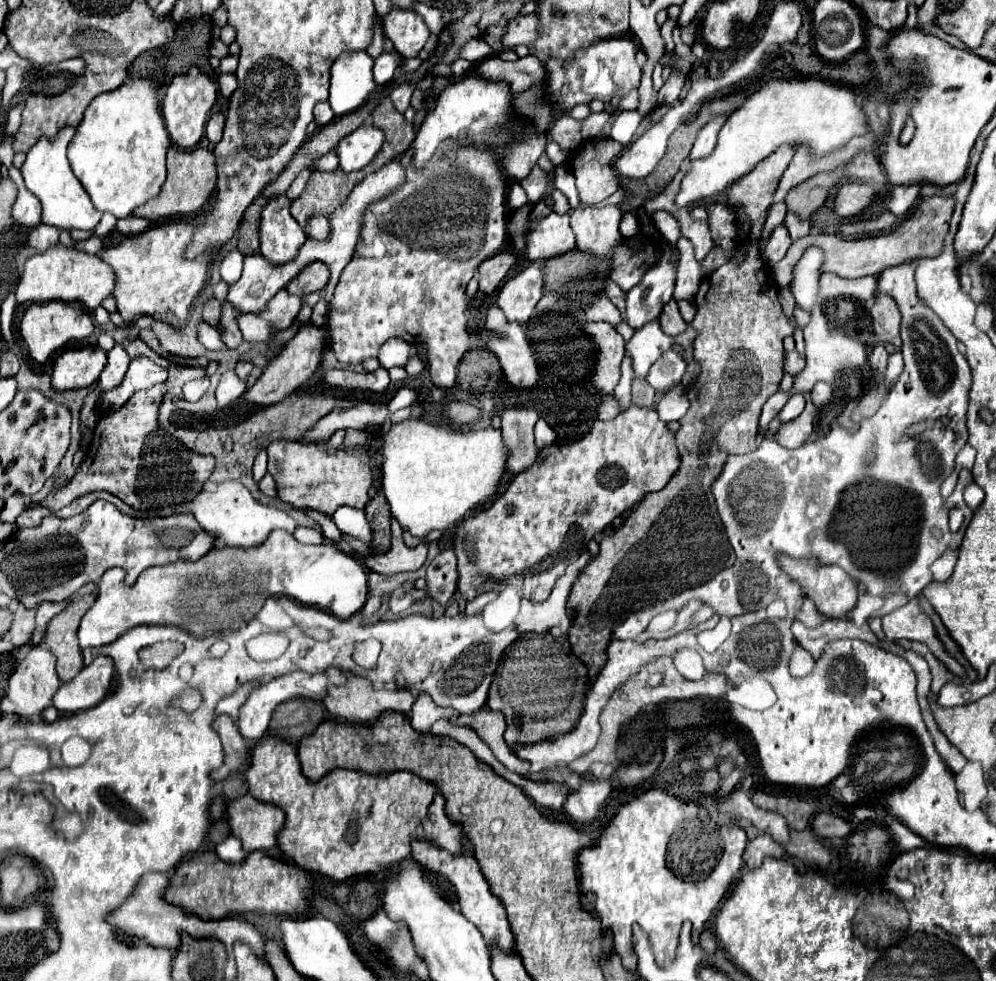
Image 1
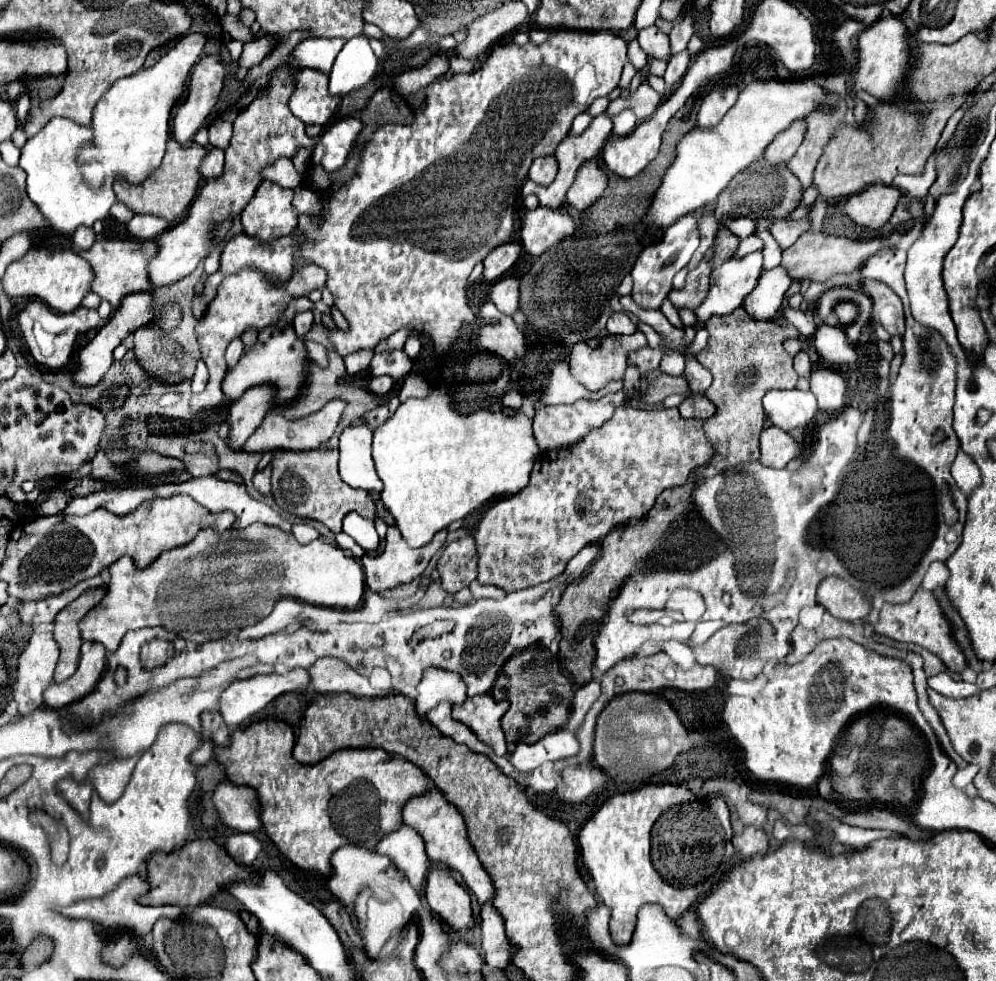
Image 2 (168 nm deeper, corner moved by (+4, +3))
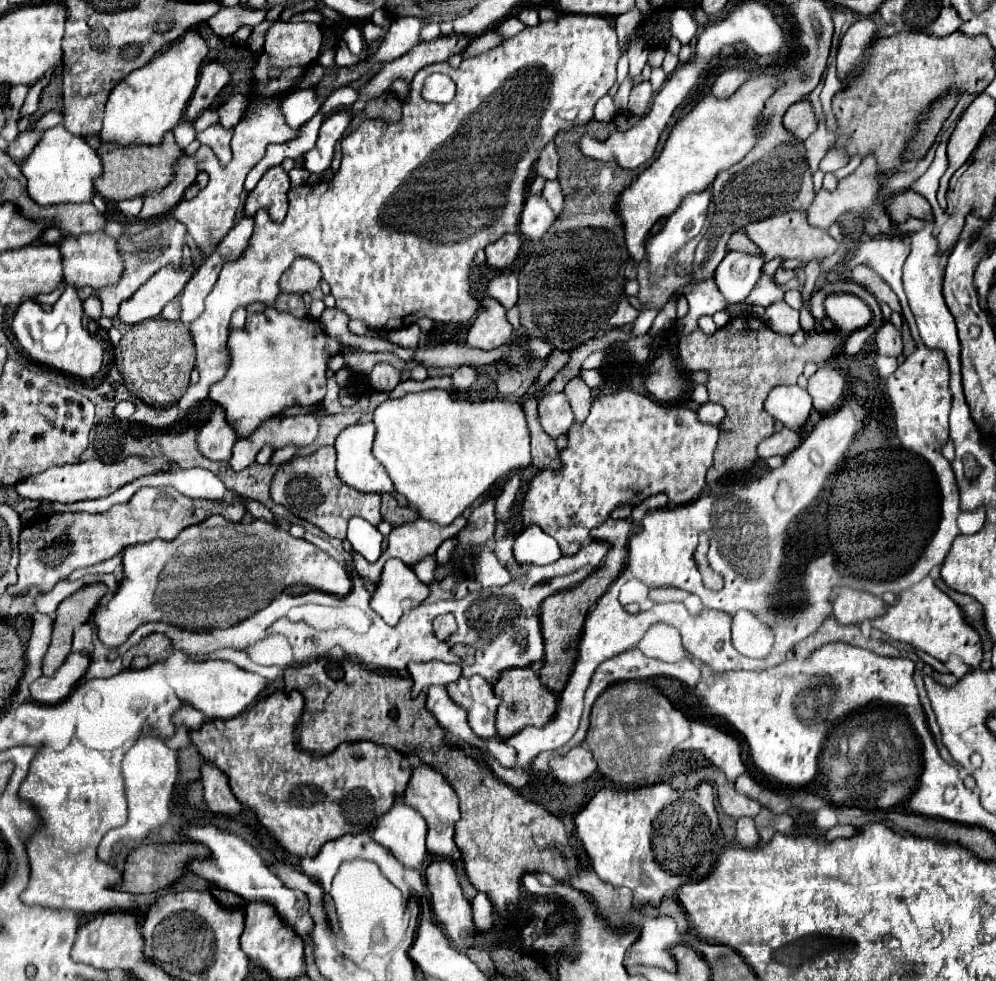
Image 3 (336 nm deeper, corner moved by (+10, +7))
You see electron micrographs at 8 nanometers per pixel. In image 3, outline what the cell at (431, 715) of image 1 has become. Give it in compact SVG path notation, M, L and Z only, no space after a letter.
M409 662L407 670L413 676L413 696L417 698L421 690L441 684L447 686L451 682L457 682L461 678L461 666L459 664L447 664L447 662Z

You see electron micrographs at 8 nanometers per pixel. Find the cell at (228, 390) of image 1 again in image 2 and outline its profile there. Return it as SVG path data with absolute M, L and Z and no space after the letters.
M235 338L235 340L231 340L231 344L227 346L227 352L225 352L227 368L233 368L233 366L235 366L235 362L239 362L239 358L241 358L241 352L243 352L241 338Z

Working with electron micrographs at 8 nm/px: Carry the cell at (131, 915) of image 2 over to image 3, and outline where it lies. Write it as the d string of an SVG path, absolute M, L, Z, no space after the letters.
M135 738L127 742L127 746L115 750L89 750L79 740L71 740L71 744L63 750L39 748L27 778L19 788L19 798L29 802L41 820L39 830L27 840L27 858L29 858L29 884L21 892L21 902L29 906L45 906L57 910L73 910L79 914L99 914L107 910L127 910L133 908L133 896L117 890L115 886L121 882L121 872L113 866L101 862L97 858L97 842L111 828L123 826L127 822L127 798L125 798L125 780L121 774L121 760L127 750L135 744Z

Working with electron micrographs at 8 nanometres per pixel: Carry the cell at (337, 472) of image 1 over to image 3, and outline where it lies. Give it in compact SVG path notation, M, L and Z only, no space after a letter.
M323 446L311 456L297 456L283 464L271 484L271 498L285 506L291 508L291 512L317 528L321 528L327 536L345 538L347 532L347 522L353 516L361 516L371 524L379 524L381 518L381 494L377 496L375 492L361 492L351 486L345 486L345 482L337 476L335 470L335 448L333 446Z

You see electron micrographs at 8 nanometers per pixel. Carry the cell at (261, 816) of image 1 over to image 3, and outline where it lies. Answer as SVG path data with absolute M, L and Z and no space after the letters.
M201 764L201 784L209 810L227 816L235 816L241 812L241 804L233 796L227 776L215 764Z

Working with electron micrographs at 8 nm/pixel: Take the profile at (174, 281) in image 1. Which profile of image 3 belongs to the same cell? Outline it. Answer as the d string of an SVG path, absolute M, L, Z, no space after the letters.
M97 232L97 234L81 234L81 236L63 236L59 242L61 258L63 258L63 278L69 286L81 288L81 286L91 286L91 288L103 288L109 284L115 284L121 278L123 264L121 264L121 254L117 252L117 242L115 238Z

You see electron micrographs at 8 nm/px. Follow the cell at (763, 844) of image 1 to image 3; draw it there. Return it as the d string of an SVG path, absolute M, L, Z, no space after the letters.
M739 818L737 820L737 842L743 848L755 848L759 842L759 832L755 828L753 818Z

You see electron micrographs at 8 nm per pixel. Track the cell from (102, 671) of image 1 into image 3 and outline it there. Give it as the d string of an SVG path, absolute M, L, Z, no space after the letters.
M71 652L63 666L53 676L41 676L29 686L31 698L41 704L57 704L65 700L71 694L77 680L85 674L87 666L89 658L85 654Z

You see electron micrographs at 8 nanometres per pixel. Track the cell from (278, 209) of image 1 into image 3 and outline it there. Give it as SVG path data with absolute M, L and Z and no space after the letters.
M281 166L269 168L247 196L245 202L247 216L255 216L257 210L269 208L271 218L275 222L281 222L287 212L287 190L289 190L287 172Z

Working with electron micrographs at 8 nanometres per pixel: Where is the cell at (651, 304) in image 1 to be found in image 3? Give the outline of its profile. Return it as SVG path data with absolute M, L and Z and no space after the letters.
M711 186L703 192L689 194L683 198L681 206L669 216L665 228L653 236L647 244L649 254L649 268L651 268L651 280L657 280L665 274L665 268L673 254L691 238L695 238L703 222L707 218L707 208L711 202Z

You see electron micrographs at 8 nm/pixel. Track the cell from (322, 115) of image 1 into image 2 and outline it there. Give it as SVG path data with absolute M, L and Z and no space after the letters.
M305 68L295 76L296 87L289 108L305 124L327 124L339 106L339 98L329 96L325 78L323 72L313 68Z

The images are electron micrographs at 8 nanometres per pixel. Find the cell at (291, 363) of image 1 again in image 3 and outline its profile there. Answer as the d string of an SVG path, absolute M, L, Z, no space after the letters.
M215 408L209 422L197 434L197 450L209 460L229 460L233 444L237 442L235 430L225 420L221 408Z

